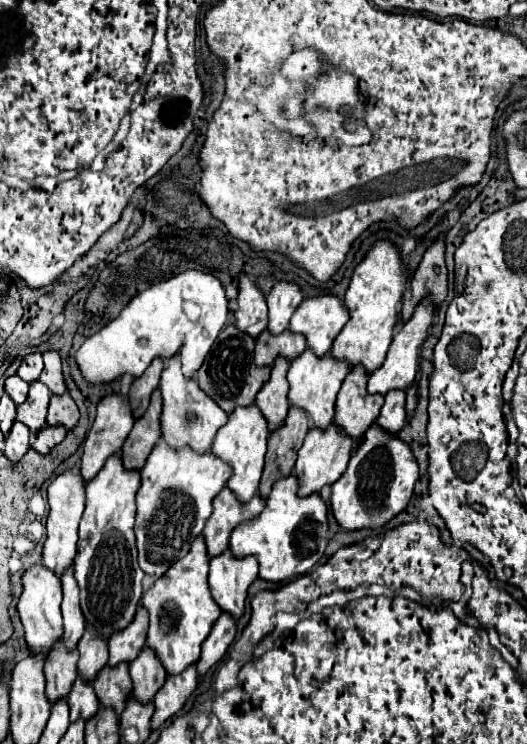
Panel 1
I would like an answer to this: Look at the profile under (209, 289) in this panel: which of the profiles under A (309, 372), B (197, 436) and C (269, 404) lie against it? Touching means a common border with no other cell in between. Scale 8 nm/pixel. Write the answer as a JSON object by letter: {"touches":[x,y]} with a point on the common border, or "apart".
{"A":"apart","B":{"touches":[181,365]},"C":"apart"}

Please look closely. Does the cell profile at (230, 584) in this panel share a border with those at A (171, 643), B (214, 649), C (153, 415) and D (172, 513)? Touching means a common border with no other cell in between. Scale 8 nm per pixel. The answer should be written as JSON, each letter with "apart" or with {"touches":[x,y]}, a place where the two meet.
{"A":{"touches":[209,587]},"B":{"touches":[229,614]},"C":"apart","D":"apart"}

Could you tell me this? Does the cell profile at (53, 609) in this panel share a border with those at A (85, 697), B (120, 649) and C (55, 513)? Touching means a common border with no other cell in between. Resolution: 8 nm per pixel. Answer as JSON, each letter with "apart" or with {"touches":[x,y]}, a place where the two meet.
{"A":"apart","B":"apart","C":{"touches":[51,569]}}

